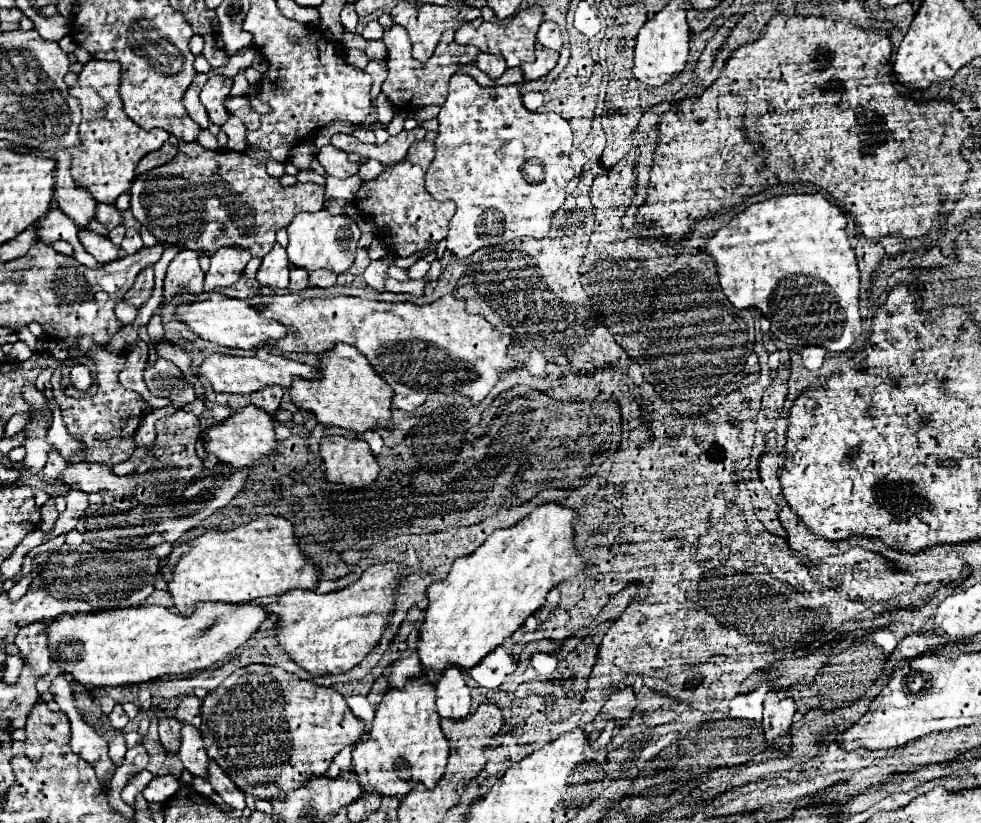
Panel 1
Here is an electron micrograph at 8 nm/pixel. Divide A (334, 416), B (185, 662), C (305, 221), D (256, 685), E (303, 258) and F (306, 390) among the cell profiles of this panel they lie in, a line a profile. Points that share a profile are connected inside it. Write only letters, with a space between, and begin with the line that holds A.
A F
B
C E
D

